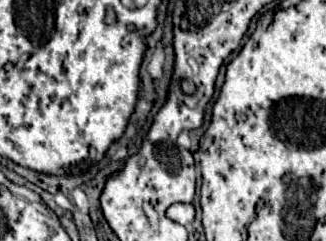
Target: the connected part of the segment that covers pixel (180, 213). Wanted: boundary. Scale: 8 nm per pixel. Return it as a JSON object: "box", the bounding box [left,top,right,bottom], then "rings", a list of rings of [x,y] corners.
{"box":[167,203,195,225],"rings":[[[175,203],[167,209],[167,217],[181,223],[181,225],[189,225],[195,217],[195,209],[191,203]]]}

